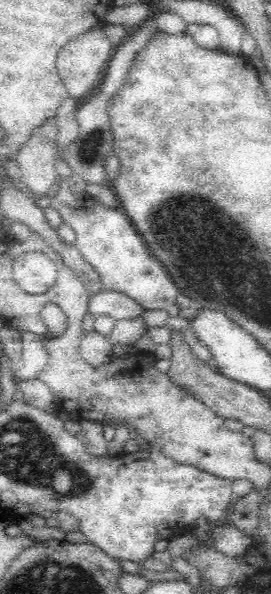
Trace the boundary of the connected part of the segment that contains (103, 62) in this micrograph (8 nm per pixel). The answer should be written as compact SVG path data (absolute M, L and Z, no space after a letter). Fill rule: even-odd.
M88 32L62 50L58 56L58 72L74 100L88 100L90 90L108 72L114 50L110 48L106 32Z

